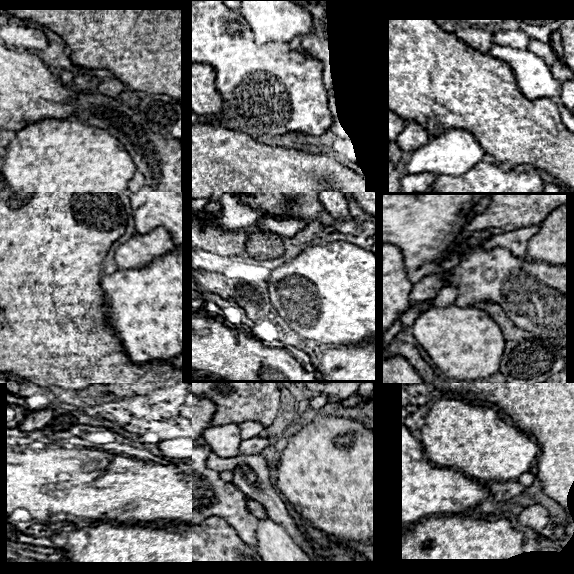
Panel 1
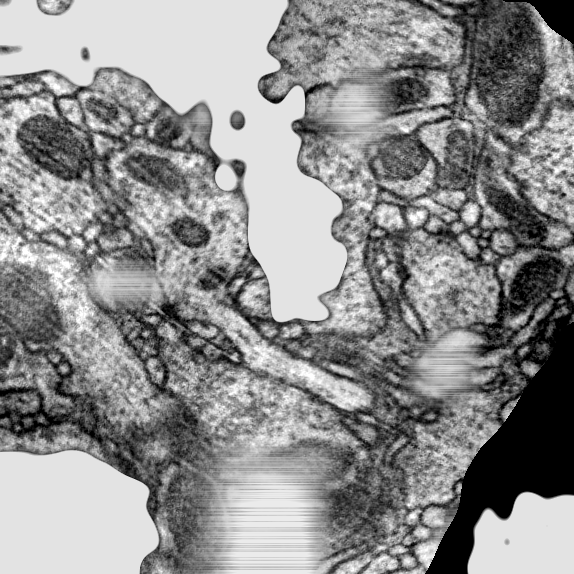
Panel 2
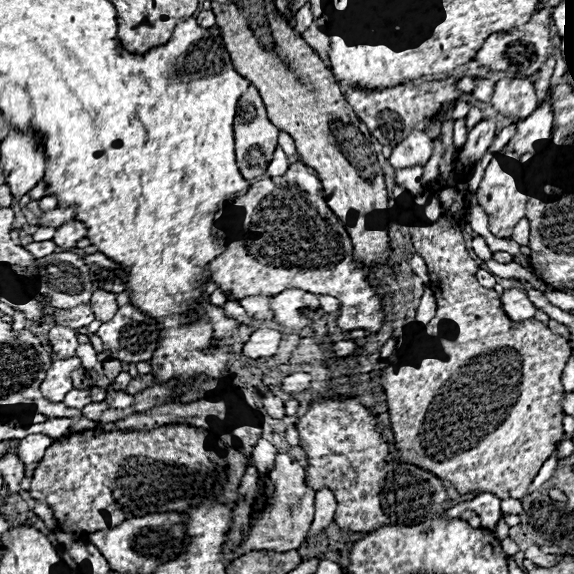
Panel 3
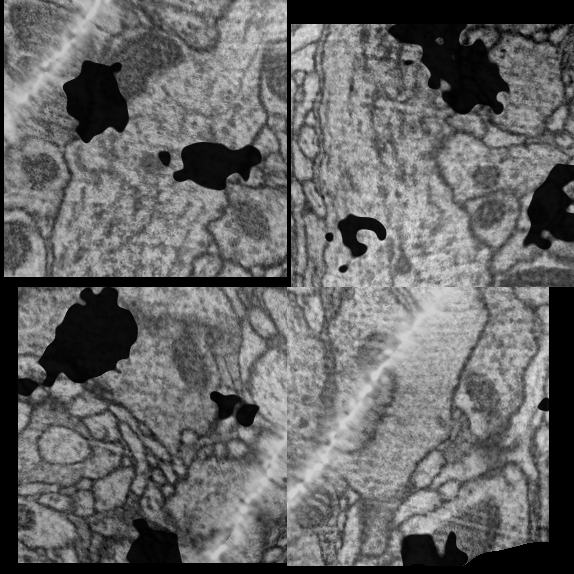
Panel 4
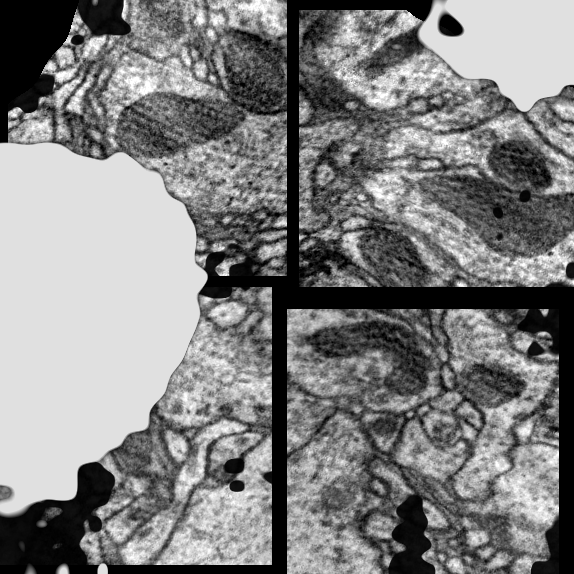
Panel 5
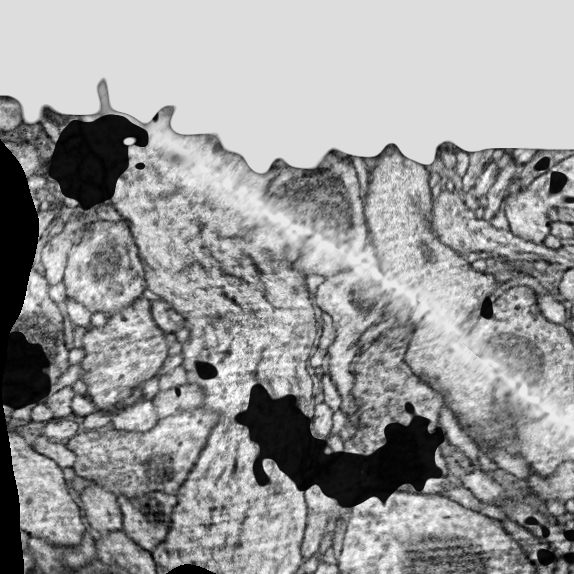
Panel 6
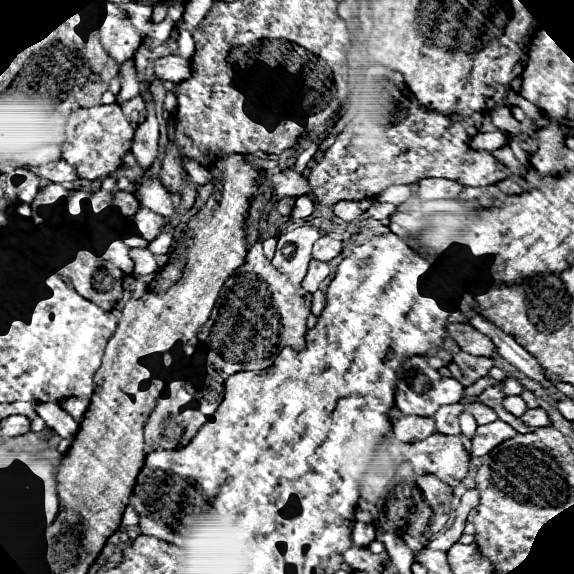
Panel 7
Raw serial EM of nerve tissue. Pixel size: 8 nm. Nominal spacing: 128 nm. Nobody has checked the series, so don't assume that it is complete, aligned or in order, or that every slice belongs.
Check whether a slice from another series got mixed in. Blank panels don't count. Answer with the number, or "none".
1

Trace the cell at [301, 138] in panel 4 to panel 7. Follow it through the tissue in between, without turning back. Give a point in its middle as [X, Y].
[403, 223]

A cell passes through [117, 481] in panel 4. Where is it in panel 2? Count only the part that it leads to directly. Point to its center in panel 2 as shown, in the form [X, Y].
[525, 278]

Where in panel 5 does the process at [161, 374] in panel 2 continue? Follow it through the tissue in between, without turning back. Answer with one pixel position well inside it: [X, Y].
[325, 174]

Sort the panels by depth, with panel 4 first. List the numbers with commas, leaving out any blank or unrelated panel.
4, 6, 7, 3, 5, 2

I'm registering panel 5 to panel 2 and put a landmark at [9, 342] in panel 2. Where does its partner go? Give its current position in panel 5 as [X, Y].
[493, 175]

